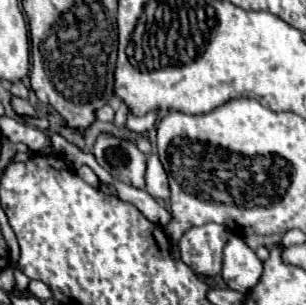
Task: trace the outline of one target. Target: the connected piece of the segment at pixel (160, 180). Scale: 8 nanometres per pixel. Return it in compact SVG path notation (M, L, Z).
M155 153L149 155L147 159L147 175L145 175L145 181L147 181L147 187L145 191L155 197L155 199L163 199L167 201L169 199L169 183L167 183L167 173L159 161L159 157Z

